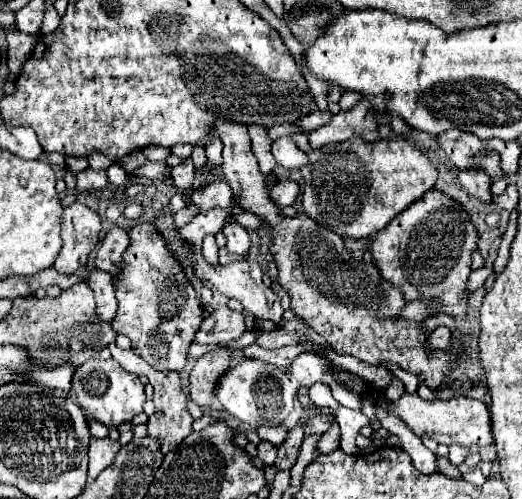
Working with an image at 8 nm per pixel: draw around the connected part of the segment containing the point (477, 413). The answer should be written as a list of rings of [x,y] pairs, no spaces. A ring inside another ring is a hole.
[[[307,349],[309,353],[321,357],[325,361],[325,365],[331,369],[333,377],[345,385],[345,389],[349,389],[357,399],[365,399],[365,401],[371,401],[375,407],[381,407],[385,409],[387,413],[399,417],[417,437],[431,437],[435,439],[437,443],[443,443],[443,445],[461,445],[461,447],[471,447],[471,445],[479,445],[479,447],[491,447],[495,445],[495,439],[493,439],[493,433],[491,433],[491,413],[487,409],[487,405],[483,401],[477,401],[477,399],[469,399],[465,395],[459,395],[459,397],[453,397],[453,399],[437,399],[437,401],[427,401],[427,399],[421,399],[419,393],[403,393],[397,401],[391,401],[385,391],[377,391],[373,385],[369,385],[363,377],[355,375],[355,373],[349,373],[347,369],[341,369],[339,365],[335,365],[333,361],[329,361],[329,357],[325,355],[325,351],[321,349]]]

